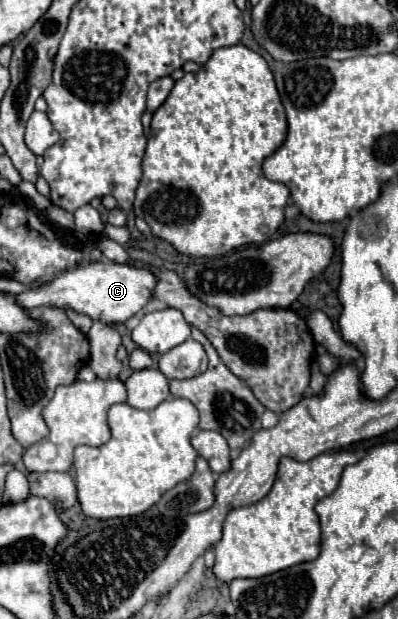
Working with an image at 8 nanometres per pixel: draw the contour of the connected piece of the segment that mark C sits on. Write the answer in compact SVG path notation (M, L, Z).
M98 261L64 271L62 275L54 277L48 283L42 283L40 287L18 293L16 303L24 309L44 305L44 307L58 307L64 311L70 309L104 323L124 323L146 307L152 289L154 289L154 275L150 275L150 271L110 261Z

